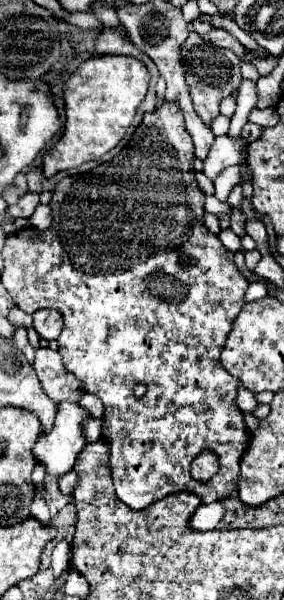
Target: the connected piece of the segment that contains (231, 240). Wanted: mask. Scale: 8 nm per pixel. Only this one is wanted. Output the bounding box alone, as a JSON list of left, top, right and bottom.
[218,228,242,252]

